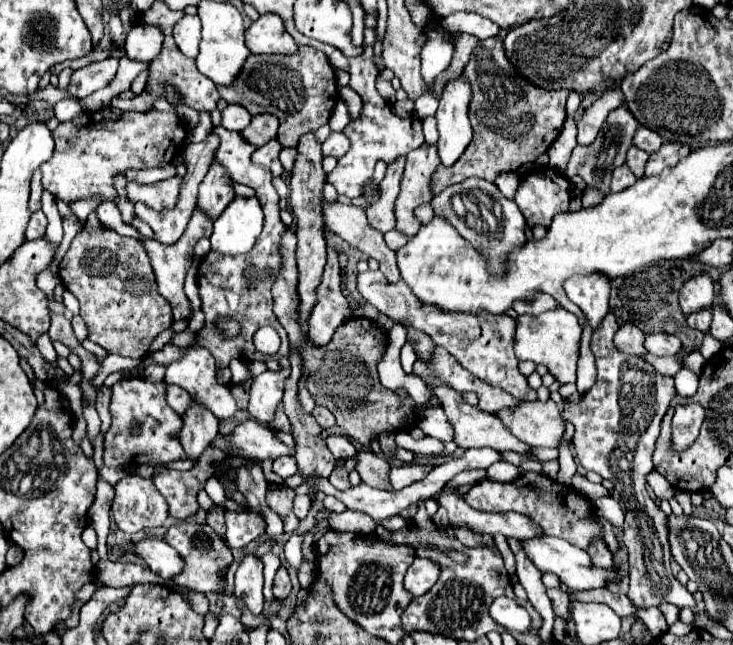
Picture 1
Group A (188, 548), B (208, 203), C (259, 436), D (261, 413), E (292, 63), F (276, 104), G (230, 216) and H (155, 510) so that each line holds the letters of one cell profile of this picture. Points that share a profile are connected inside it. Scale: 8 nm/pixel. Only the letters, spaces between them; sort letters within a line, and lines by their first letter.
A
B
C
D
E F
G
H

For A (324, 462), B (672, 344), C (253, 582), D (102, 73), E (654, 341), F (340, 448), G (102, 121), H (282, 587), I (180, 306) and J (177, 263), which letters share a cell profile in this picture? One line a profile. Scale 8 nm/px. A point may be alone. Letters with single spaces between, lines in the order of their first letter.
A
B E
C
D
F
G
H
I J

